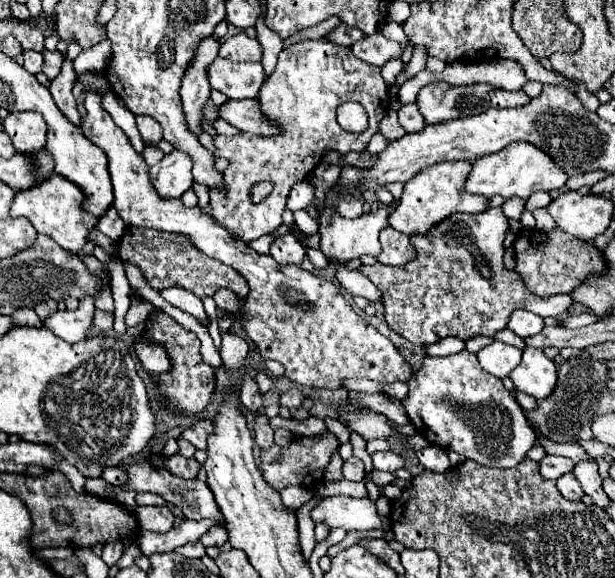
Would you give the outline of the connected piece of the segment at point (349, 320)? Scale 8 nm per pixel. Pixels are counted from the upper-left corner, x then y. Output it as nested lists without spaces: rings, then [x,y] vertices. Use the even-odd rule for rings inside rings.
[[[87,93],[85,95],[85,109],[87,109],[87,115],[81,117],[81,131],[97,147],[101,147],[109,159],[109,173],[111,173],[113,193],[115,193],[113,205],[119,211],[125,225],[129,225],[129,227],[151,227],[151,229],[161,229],[161,231],[169,231],[169,233],[183,233],[195,243],[197,249],[205,251],[205,255],[219,259],[221,263],[225,263],[225,265],[233,267],[237,273],[241,273],[249,283],[249,295],[247,295],[245,305],[241,307],[241,311],[245,315],[245,319],[241,321],[243,329],[247,331],[249,339],[255,345],[259,345],[261,357],[265,361],[269,361],[269,359],[279,361],[285,367],[285,377],[289,377],[295,385],[301,385],[305,389],[337,391],[337,389],[343,389],[345,379],[371,379],[377,383],[397,383],[397,381],[407,383],[417,373],[403,359],[403,355],[397,351],[397,347],[385,335],[381,335],[373,325],[363,321],[351,309],[351,305],[343,299],[343,295],[339,293],[339,289],[333,283],[311,275],[303,267],[279,265],[271,255],[257,255],[249,245],[235,241],[211,215],[207,215],[199,207],[189,209],[177,199],[173,199],[173,201],[161,199],[157,195],[157,191],[153,191],[153,185],[149,183],[147,163],[131,147],[127,135],[113,123],[109,113],[101,107],[101,97],[95,93]]]

